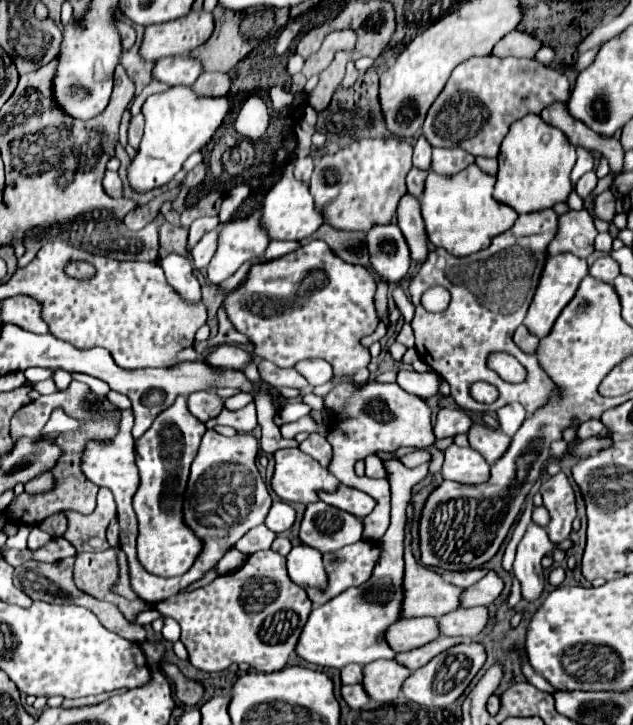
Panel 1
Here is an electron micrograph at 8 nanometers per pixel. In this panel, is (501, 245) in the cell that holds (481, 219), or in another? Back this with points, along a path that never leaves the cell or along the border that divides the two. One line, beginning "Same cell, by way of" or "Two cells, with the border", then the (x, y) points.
Two cells, with the border (474, 255), (476, 252), (481, 252), (484, 248), (490, 246), (494, 236), (498, 236), (498, 234), (502, 234), (507, 229), (512, 228), (517, 220)

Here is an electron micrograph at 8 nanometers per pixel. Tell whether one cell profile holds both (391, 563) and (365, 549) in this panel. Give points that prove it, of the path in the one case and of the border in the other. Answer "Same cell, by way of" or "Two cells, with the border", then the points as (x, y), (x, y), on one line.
Two cells, with the border (314, 606), (324, 605), (348, 588), (365, 584), (372, 577), (372, 572), (376, 564), (378, 564), (378, 560), (381, 560), (383, 550), (378, 542)

